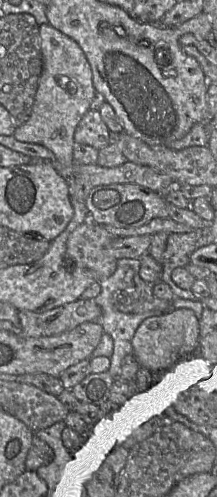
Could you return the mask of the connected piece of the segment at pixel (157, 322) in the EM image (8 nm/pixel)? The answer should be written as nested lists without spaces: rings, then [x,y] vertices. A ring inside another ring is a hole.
[[[174,309],[162,316],[148,318],[138,327],[132,342],[133,355],[146,370],[154,374],[165,374],[196,351],[200,337],[200,324],[194,311]]]

